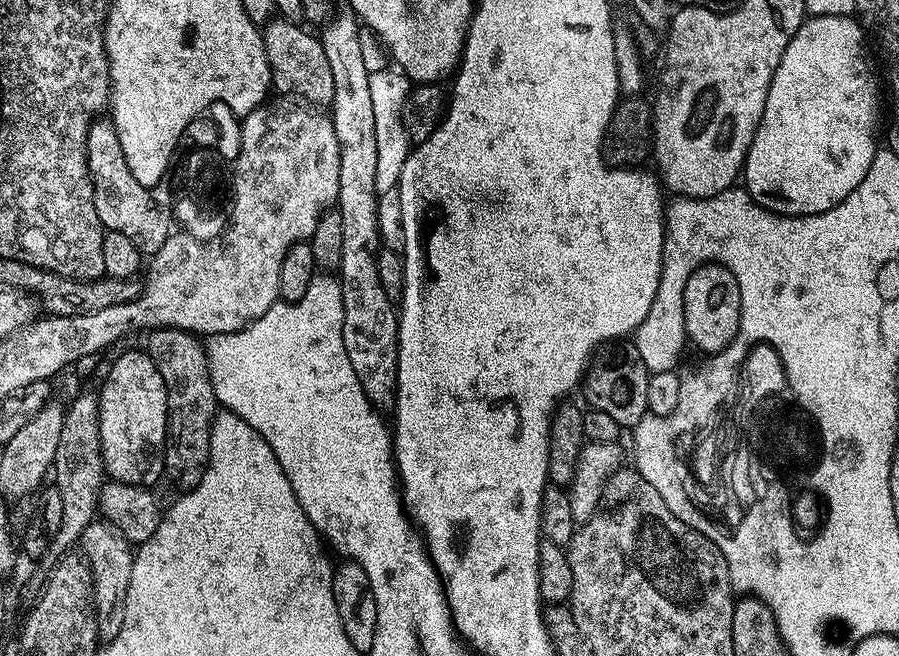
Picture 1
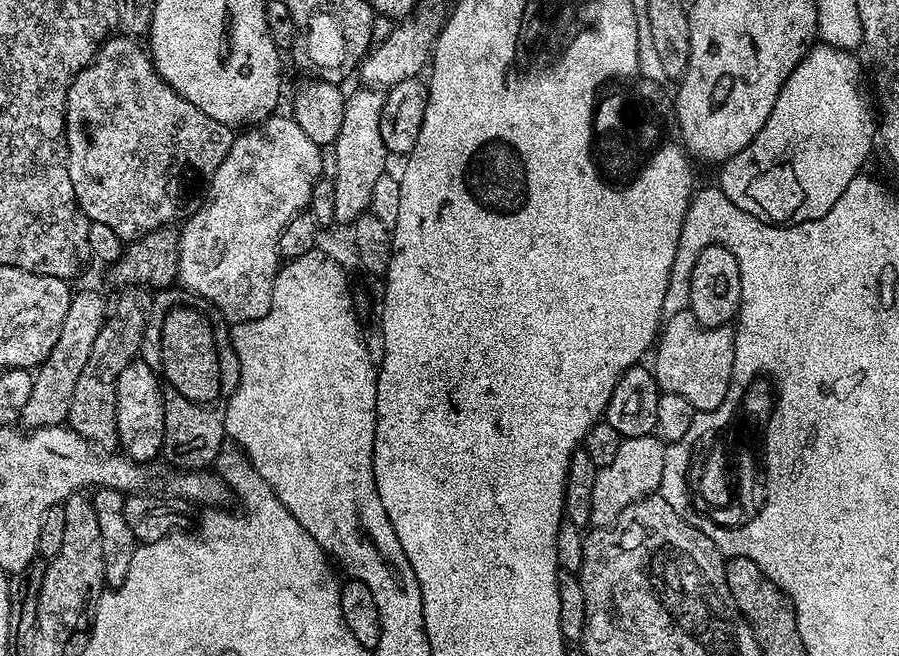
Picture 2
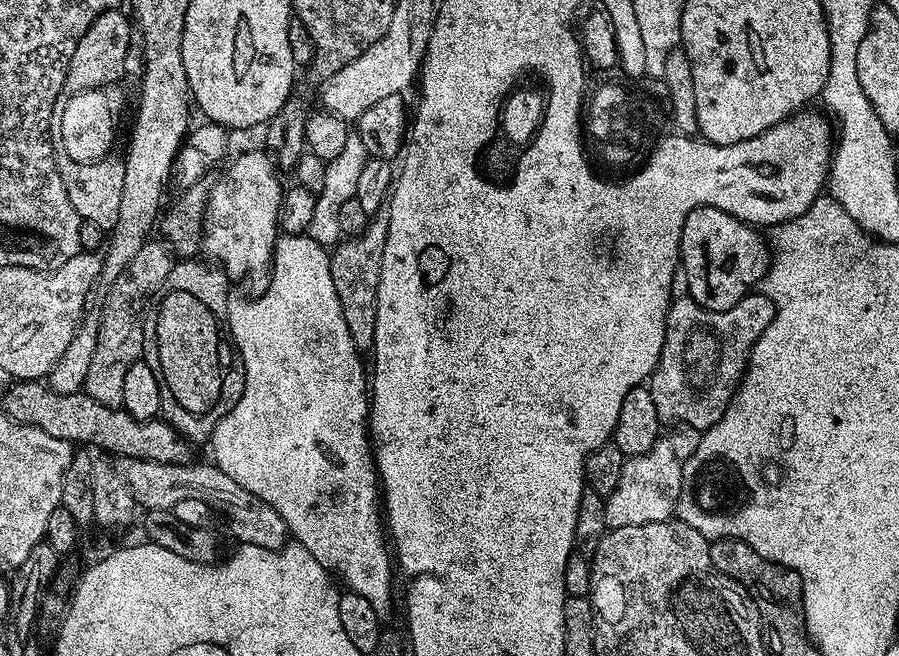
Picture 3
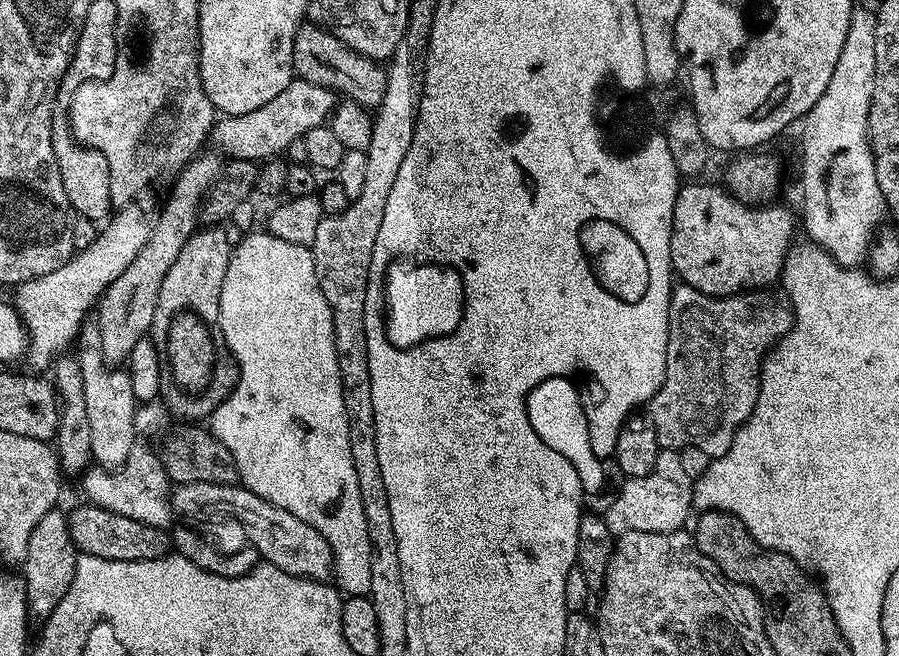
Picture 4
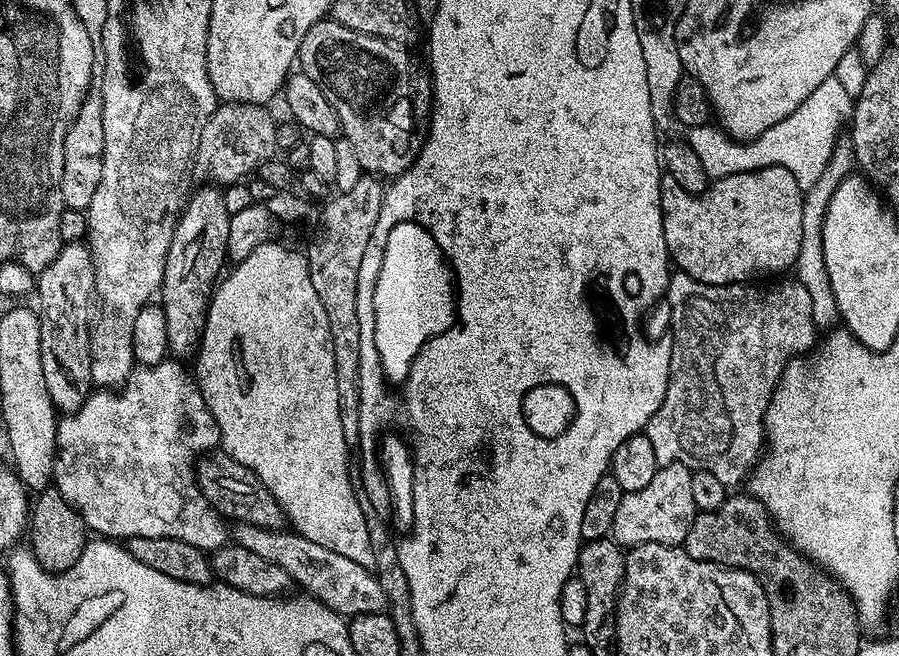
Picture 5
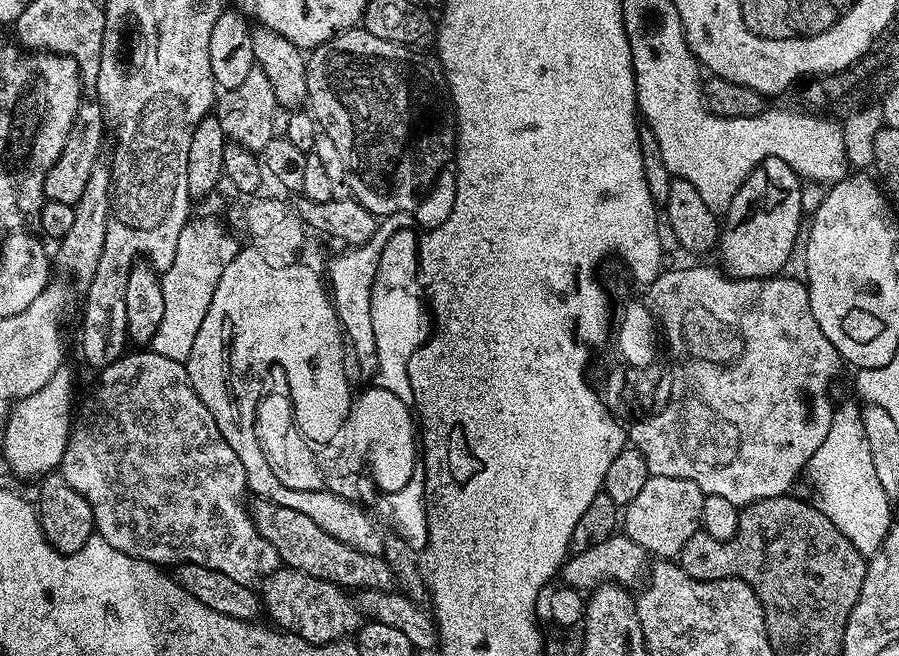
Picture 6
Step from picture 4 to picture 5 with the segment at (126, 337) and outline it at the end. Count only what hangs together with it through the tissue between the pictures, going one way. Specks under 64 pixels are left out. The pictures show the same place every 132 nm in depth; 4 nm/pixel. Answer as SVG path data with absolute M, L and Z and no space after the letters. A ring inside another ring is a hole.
M217 103L214 114L210 114L202 130L202 138L198 138L195 171L200 171L208 179L205 181L216 186L225 186L224 184L236 184L240 179L243 181L251 177L260 164L273 159L278 152L275 142L278 120L268 110L262 104Z

